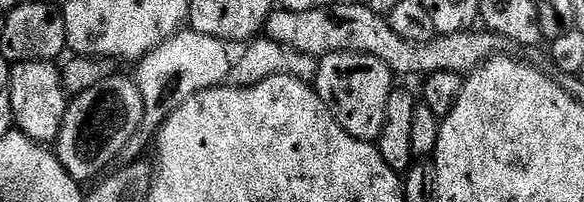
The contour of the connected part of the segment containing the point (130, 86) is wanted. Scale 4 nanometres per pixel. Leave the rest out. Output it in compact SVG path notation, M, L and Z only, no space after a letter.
M122 74L111 76L105 81L98 82L92 89L76 95L67 105L67 113L61 122L59 139L54 141L53 151L58 156L61 166L78 182L91 180L98 172L109 167L113 160L117 160L125 144L133 138L143 122L142 96L138 92L134 79L127 80Z

